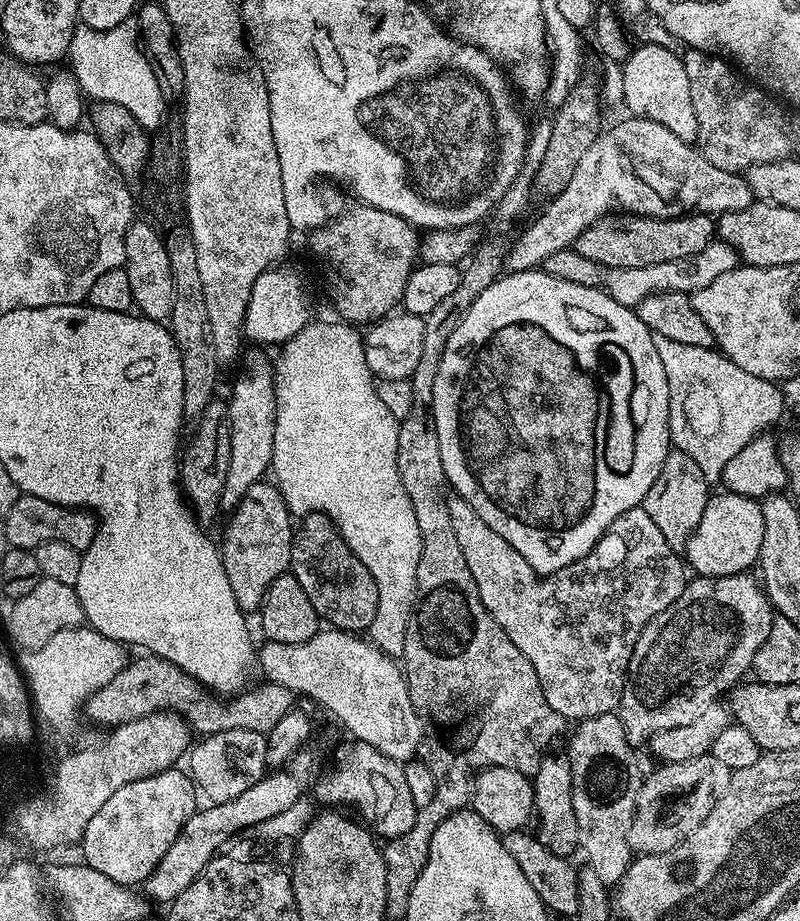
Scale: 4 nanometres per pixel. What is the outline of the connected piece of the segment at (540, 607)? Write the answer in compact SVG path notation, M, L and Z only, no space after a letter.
M452 494L449 495L448 505L450 506L450 518L454 525L454 535L458 537L458 546L462 549L462 554L466 558L466 566L470 566L470 574L474 574L474 582L478 586L478 598L482 598L482 606L486 606L486 610L494 618L494 622L498 622L498 626L502 626L502 630L506 630L510 642L514 642L514 646L518 646L518 650L522 650L522 654L526 654L526 658L530 658L540 679L542 694L546 698L546 702L550 702L550 706L554 706L554 710L558 710L558 714L562 714L565 721L568 722L589 720L598 714L616 712L620 707L620 695L624 693L628 663L642 630L662 610L666 610L666 606L670 606L677 600L686 583L685 561L672 551L666 538L662 538L662 530L658 530L658 526L654 526L650 514L646 514L646 510L642 506L626 510L626 514L619 516L608 527L608 533L592 547L590 554L586 554L582 558L578 558L578 562L542 578L530 566L530 562L526 562L526 558L522 558L522 554L518 554L518 550L514 550L514 546L510 546L510 542L506 542L506 538L502 538L502 534L494 534L494 530L490 530L490 526L486 526L486 522L482 522L482 518L478 518L478 514L474 514L474 506L470 506L470 502Z

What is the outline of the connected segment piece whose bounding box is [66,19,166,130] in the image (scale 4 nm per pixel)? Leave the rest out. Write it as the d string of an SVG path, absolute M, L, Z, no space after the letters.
M135 19L114 26L114 30L77 26L66 60L89 101L122 106L145 130L153 130L163 122L166 102L162 90L158 90L154 70L150 70L150 62L146 62L140 48L140 30Z

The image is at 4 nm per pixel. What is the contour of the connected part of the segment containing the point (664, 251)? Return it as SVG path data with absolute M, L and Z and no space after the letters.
M609 214L582 230L574 247L582 258L590 258L590 262L598 262L605 269L654 266L654 262L690 258L698 254L698 250L706 250L716 235L713 217L708 214L685 214L671 218Z

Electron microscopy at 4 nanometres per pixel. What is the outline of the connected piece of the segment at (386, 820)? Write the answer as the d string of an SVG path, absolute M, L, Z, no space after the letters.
M352 740L348 744L340 744L336 748L336 753L332 756L332 769L321 775L314 785L314 793L321 800L324 806L344 806L349 804L352 808L357 808L359 819L365 825L370 826L371 831L380 838L391 838L406 834L410 826L414 826L414 818L418 809L414 806L414 798L410 798L410 789L406 787L406 774L403 767L397 761L386 758L374 746L363 744L360 740Z

